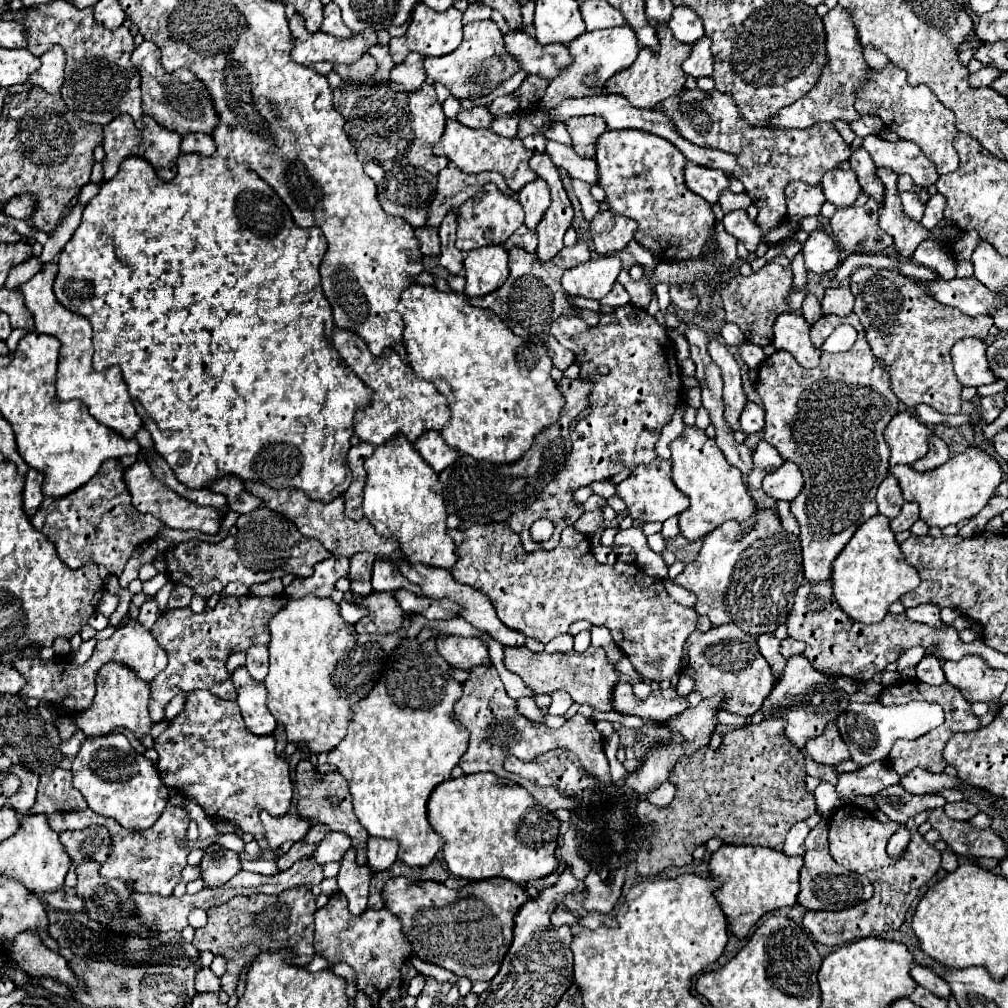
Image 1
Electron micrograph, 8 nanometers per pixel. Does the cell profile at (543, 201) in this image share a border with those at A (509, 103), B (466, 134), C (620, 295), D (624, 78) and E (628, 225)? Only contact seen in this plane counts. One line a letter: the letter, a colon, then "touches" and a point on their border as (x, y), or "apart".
A: apart
B: touches (527, 183)
C: apart
D: apart
E: apart

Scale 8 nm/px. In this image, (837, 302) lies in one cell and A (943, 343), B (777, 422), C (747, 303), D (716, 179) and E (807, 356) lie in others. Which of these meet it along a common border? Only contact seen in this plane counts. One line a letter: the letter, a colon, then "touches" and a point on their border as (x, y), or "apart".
A: touches (853, 297)
B: touches (837, 314)
C: apart
D: apart
E: apart

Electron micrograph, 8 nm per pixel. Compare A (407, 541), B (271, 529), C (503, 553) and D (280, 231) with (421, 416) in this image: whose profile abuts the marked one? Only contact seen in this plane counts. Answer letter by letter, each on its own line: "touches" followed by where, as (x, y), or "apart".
A: touches (394, 437)
B: apart
C: apart
D: touches (355, 375)

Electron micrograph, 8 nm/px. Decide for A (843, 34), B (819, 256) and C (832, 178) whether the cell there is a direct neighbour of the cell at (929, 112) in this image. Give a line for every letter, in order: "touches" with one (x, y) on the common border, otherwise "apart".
A: touches (860, 93)
B: apart
C: apart

